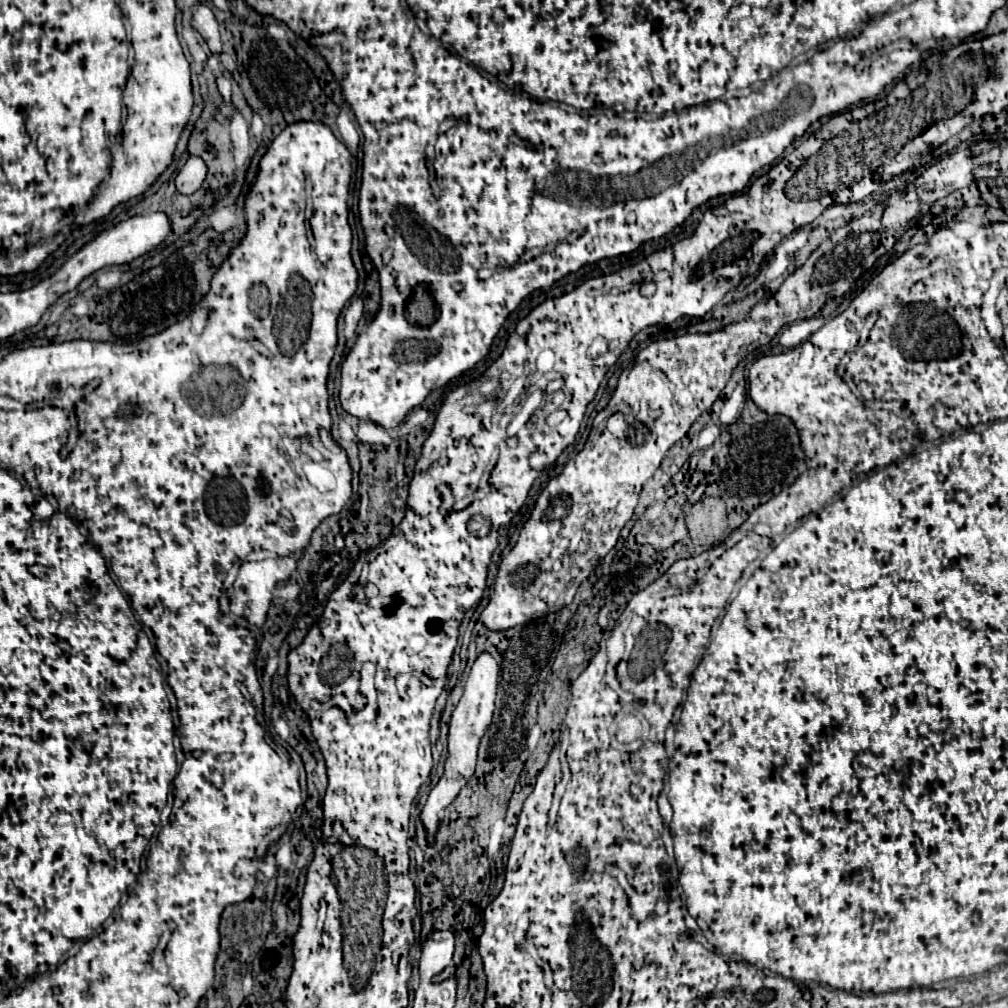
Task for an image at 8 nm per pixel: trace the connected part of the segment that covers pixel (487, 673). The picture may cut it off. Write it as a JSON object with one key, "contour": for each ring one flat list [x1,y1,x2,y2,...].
{"contour":[[487,652,481,654,471,672,469,678,465,682,465,692,457,704,457,708,453,710,451,716,451,726,449,726,449,756,445,762,445,772,443,778,437,782,437,786,431,790,427,804,421,812,421,822,425,826,425,834,427,834,427,842,433,844,435,842,435,834,439,830,441,818,439,812,443,812,461,792,461,788,471,780,473,772,475,772,475,764,477,764,477,748,479,748,479,740,485,734,485,730,491,724,493,718,493,710,495,710,495,692,497,692,497,678,499,678,499,664,495,662,493,656,489,656]]}

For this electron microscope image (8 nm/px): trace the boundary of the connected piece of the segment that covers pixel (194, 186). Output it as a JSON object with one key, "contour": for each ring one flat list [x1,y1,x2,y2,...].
{"contour":[[193,156,193,158,187,160,183,170,177,174,177,180,175,180,177,190,181,194,193,194,195,190,199,190,199,186,205,180,205,176,207,176,207,168,205,168,203,160]]}

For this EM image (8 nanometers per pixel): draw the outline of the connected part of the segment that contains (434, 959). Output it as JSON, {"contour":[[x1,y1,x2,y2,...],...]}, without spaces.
{"contour":[[433,932,427,942,423,944,423,952,421,952,421,980,427,982,431,980,435,974,439,974,453,956,453,934,451,932]]}

